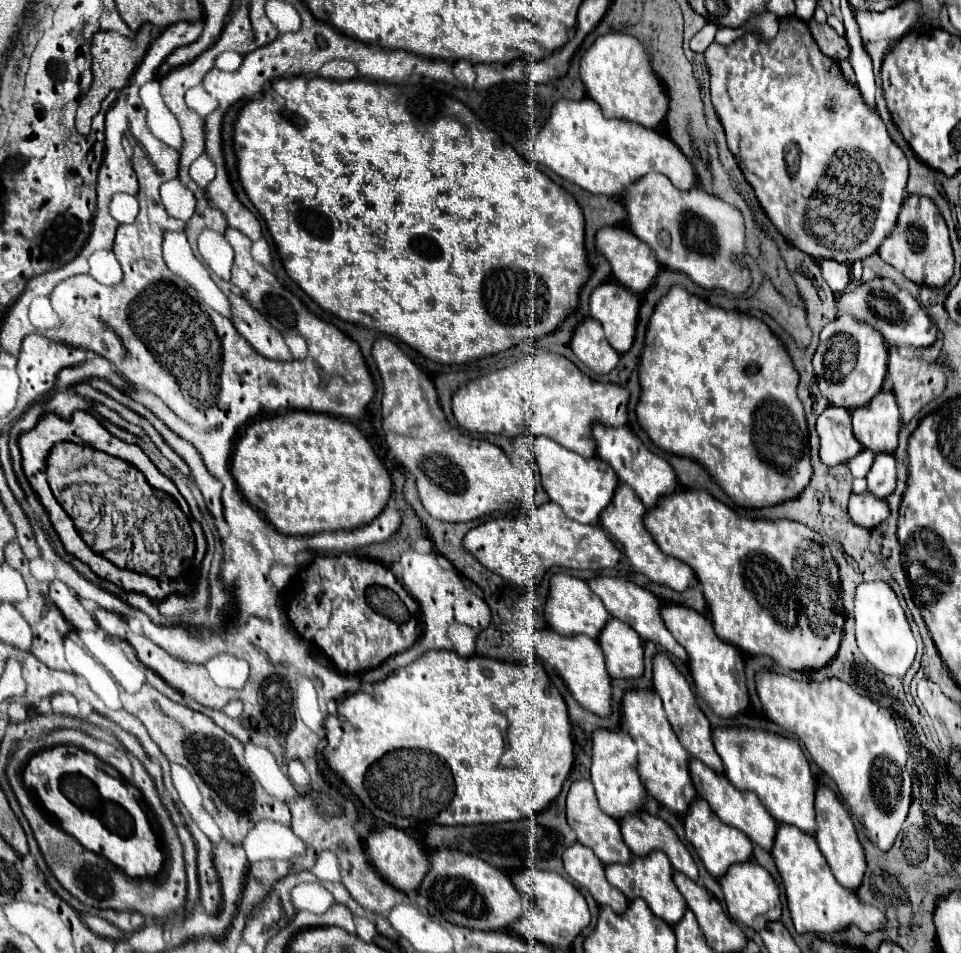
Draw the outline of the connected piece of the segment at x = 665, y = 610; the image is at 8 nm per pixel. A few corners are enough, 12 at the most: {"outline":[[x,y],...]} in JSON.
{"outline":[[661,606],[715,714],[749,706],[741,652],[693,608]]}

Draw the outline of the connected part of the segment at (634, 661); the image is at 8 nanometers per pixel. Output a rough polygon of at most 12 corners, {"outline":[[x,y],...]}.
{"outline":[[611,618],[597,642],[611,678],[643,674],[643,642]]}

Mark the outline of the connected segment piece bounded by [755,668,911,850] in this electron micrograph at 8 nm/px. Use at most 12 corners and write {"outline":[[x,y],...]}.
{"outline":[[763,668],[767,718],[807,748],[879,850],[911,804],[891,712],[837,678]]}

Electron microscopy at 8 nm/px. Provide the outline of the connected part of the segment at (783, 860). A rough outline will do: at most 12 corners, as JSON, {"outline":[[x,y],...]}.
{"outline":[[779,824],[771,856],[797,932],[885,914],[837,884],[815,838]]}

